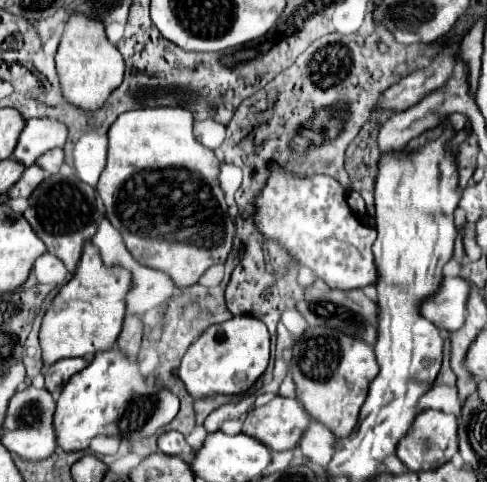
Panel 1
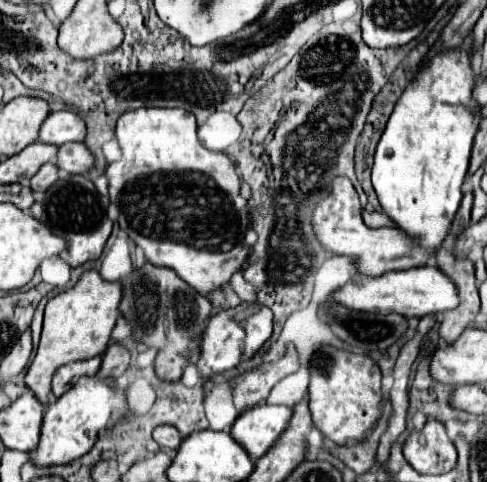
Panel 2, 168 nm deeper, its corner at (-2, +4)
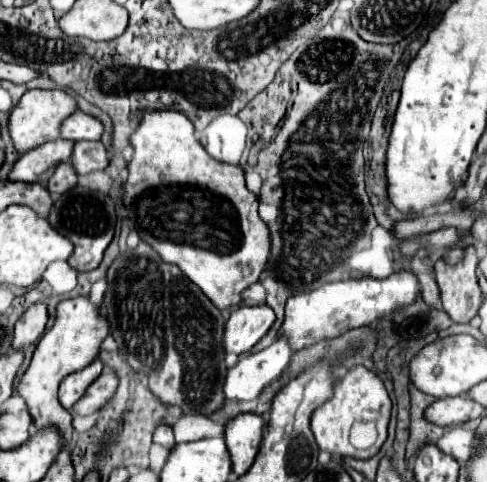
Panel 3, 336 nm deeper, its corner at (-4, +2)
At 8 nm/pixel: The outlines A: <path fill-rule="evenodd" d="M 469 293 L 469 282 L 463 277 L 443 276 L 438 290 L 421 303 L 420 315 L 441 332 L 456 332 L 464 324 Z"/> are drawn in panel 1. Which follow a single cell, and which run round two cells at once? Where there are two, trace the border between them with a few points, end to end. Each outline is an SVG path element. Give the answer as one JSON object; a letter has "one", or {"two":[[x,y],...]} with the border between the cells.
{"A":"one"}

